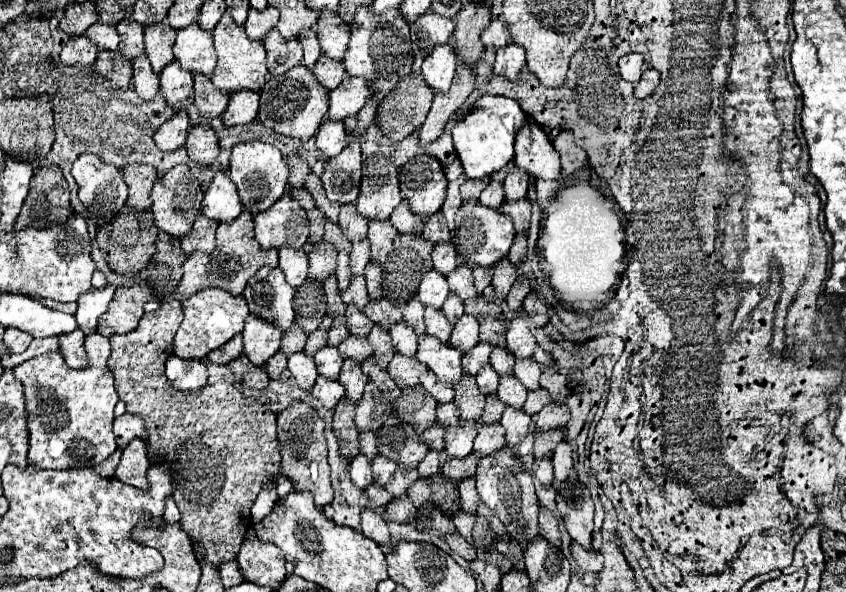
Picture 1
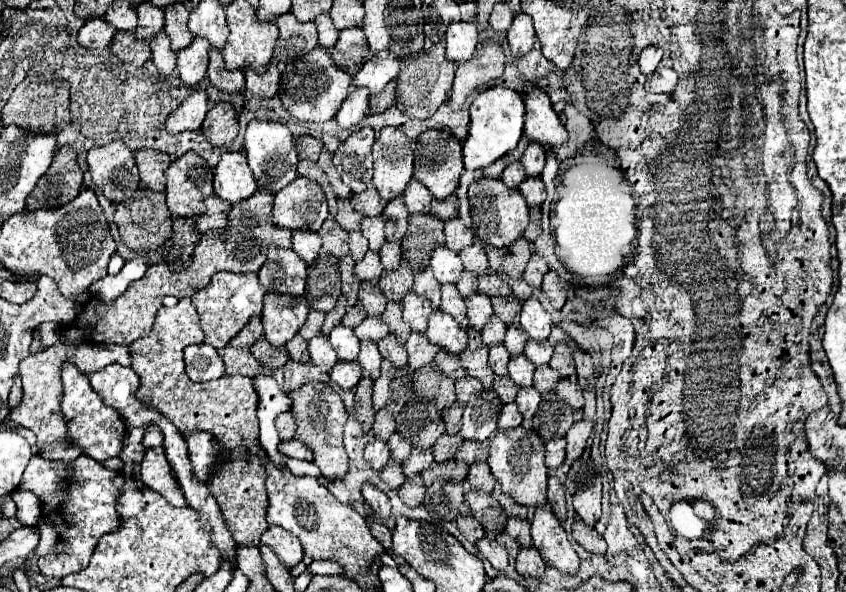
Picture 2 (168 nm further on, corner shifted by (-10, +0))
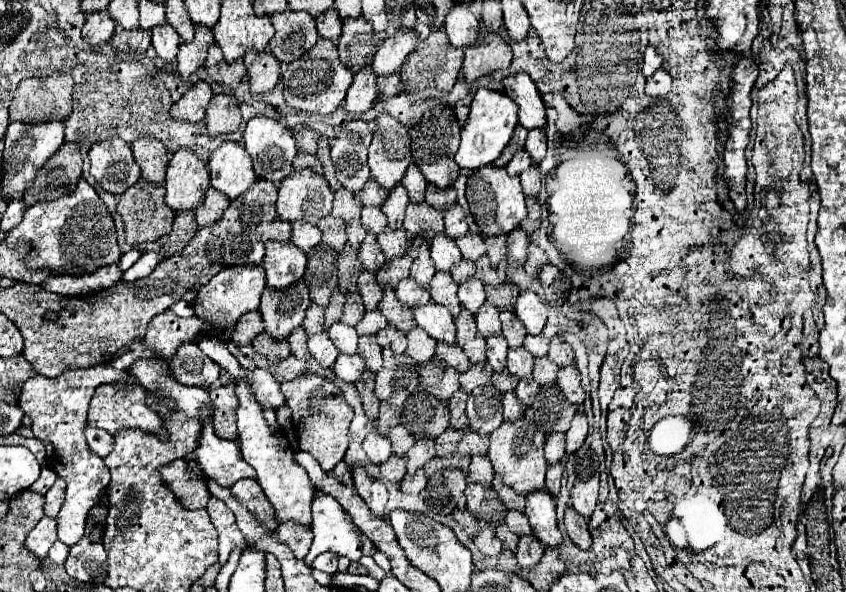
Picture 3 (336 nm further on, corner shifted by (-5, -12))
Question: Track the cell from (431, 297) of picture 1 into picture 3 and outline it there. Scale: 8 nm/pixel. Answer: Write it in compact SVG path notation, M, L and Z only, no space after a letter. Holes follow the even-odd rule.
M440 232L438 236L434 236L434 240L432 240L432 260L434 260L436 270L442 270L442 272L450 272L452 266L462 260L460 248L456 246L454 238L446 236L446 232Z

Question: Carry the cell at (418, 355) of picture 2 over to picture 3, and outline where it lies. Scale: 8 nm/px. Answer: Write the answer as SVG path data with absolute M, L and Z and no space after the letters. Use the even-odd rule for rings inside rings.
M418 326L410 328L406 352L416 362L428 362L434 356L434 348L436 348L436 340L432 336L426 336L426 332L422 332L422 328L418 328Z

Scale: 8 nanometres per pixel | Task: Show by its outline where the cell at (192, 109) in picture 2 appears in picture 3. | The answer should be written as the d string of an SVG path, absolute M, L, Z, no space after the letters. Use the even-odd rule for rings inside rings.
M198 80L172 106L170 116L178 118L178 120L188 120L188 122L200 122L206 116L206 108L210 104L210 98L212 98L210 84L204 80Z

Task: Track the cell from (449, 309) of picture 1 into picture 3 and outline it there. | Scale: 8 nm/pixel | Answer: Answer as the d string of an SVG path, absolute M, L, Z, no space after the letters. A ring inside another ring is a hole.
M460 260L454 268L452 268L452 278L454 278L454 282L458 282L458 284L462 284L462 282L466 282L472 274L474 274L474 262L470 262L470 260Z

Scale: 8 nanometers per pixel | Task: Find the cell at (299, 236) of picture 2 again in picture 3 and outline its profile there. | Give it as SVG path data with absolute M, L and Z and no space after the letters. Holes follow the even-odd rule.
M292 224L292 244L296 244L298 248L302 248L304 252L308 252L310 248L314 248L320 242L320 228L316 224Z

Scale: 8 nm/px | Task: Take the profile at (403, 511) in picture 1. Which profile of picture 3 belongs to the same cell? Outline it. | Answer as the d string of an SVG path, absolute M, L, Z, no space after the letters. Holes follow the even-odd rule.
M420 468L420 470L414 472L414 474L406 474L404 480L400 482L400 486L402 486L402 492L404 492L404 494L420 494L420 492L426 488L424 468Z

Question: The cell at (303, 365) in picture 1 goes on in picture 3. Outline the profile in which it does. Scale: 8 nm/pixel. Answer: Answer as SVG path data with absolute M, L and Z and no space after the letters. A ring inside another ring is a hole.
M326 330L308 338L308 350L324 368L330 368L338 356L338 350L334 348L332 340L326 336Z

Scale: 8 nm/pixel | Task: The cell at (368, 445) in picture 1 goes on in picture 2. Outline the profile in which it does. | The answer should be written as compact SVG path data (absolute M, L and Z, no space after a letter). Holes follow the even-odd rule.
M379 412L377 416L375 416L375 424L373 424L373 436L377 438L377 440L383 440L383 442L387 442L389 440L389 436L393 434L393 430L395 430L395 422L393 422L393 416L391 414L387 414L387 412Z

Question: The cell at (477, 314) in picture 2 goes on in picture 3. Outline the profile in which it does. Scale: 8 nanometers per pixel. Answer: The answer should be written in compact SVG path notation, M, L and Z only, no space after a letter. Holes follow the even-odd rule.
M466 280L466 284L458 286L458 298L470 314L476 314L478 308L484 304L484 284L482 280Z

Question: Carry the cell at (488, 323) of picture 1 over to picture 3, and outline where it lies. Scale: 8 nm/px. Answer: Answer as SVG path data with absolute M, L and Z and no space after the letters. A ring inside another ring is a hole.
M504 280L498 288L490 288L490 286L486 286L486 302L498 306L500 310L502 310L502 308L512 310L512 304L516 304L518 292L520 292L520 288L518 288L514 282Z

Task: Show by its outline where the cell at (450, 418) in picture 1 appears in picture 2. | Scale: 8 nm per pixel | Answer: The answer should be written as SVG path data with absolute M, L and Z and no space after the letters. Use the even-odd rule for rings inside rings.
M467 376L467 378L463 378L463 380L459 380L459 382L455 384L457 402L459 402L461 406L465 406L465 404L469 402L469 398L471 398L475 392L481 392L481 390L483 390L483 388L481 388L481 382L475 380L475 378L471 378L471 376Z

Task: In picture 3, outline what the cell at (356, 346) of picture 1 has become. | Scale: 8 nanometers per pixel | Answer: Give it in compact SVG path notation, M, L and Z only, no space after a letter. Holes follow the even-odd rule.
M376 308L376 310L366 310L364 318L358 322L356 326L356 332L358 334L376 334L380 328L384 328L388 322L386 318L382 316L382 312Z

